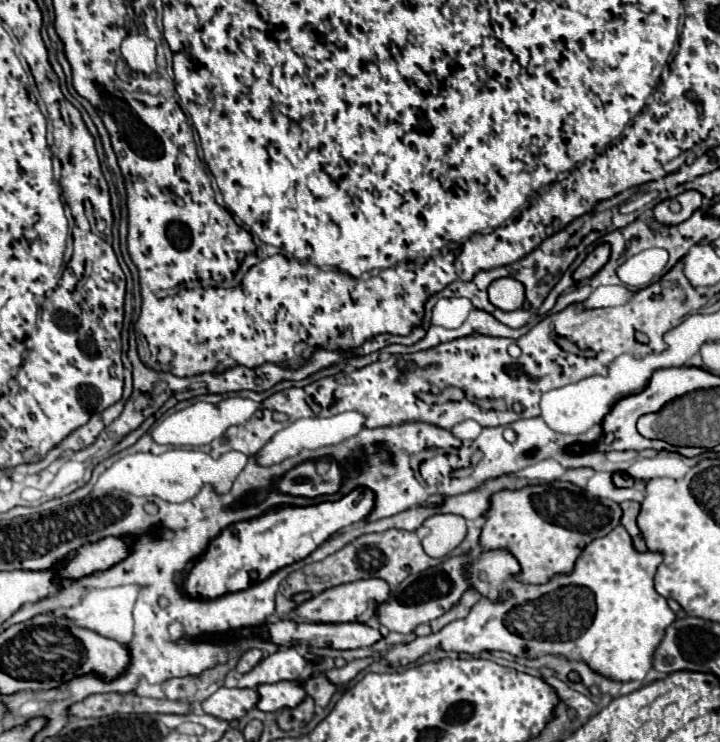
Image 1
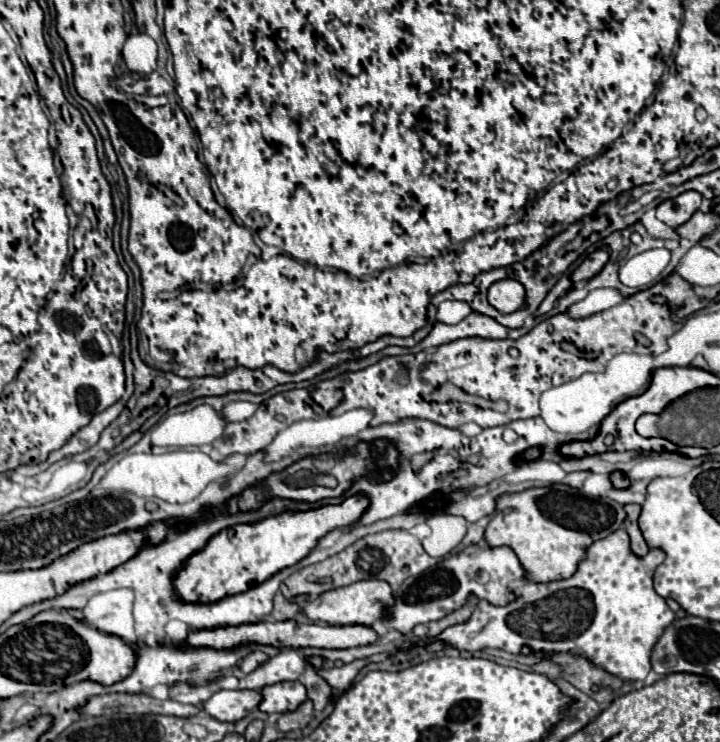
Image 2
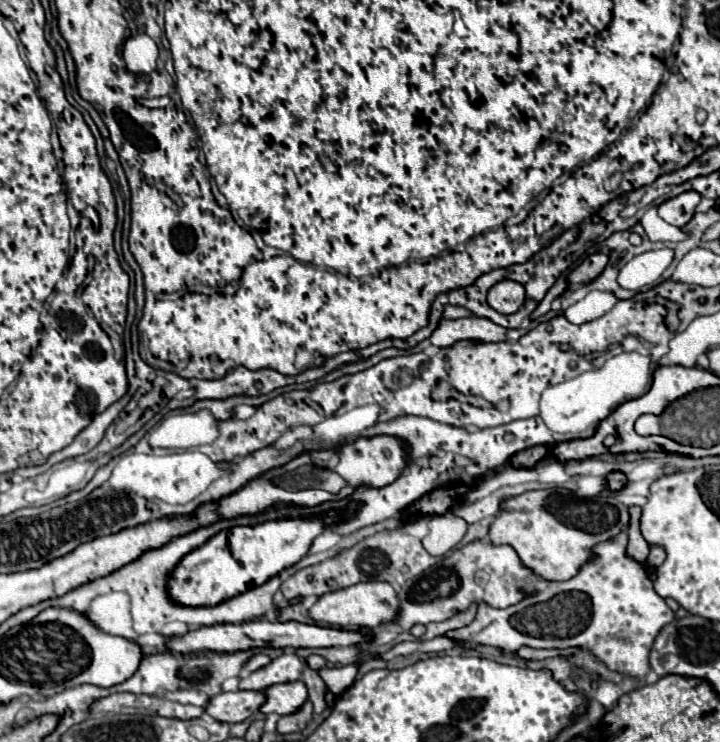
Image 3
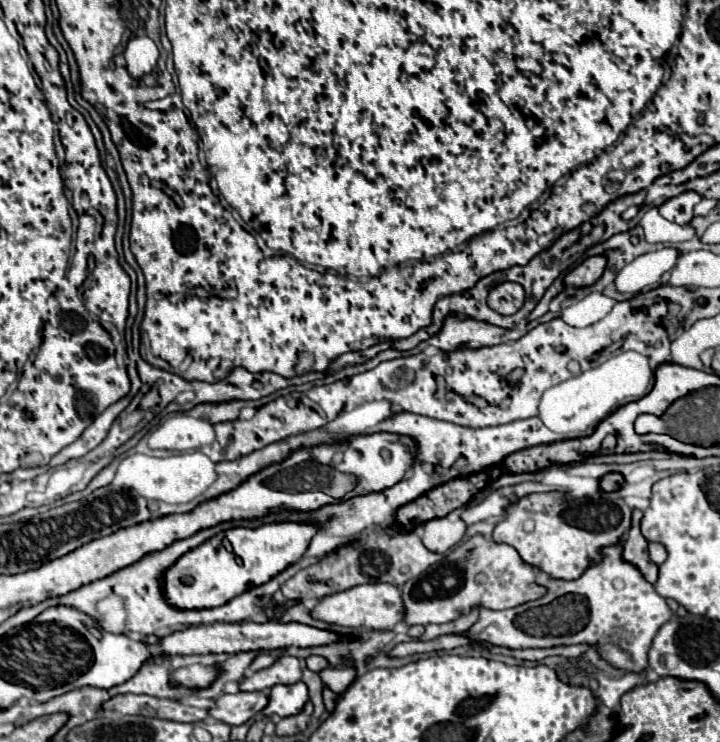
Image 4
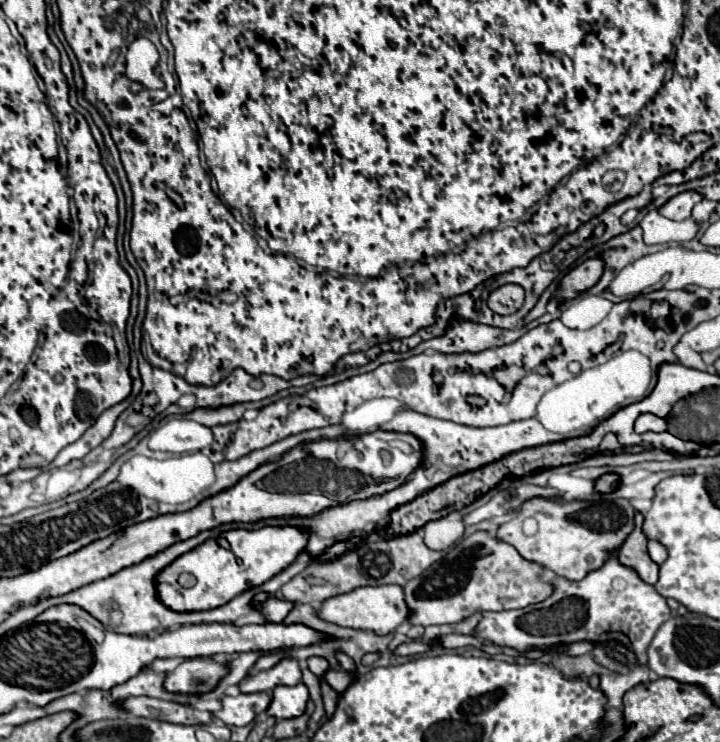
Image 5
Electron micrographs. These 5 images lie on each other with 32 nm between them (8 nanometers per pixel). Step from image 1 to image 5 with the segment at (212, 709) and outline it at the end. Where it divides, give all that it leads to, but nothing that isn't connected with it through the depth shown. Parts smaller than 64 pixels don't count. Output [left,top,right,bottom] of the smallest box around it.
[212,692,270,726]

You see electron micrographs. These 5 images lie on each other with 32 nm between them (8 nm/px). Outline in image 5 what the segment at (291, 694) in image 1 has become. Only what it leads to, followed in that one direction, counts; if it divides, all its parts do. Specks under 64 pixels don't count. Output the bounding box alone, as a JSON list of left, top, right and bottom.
[266,682,308,718]

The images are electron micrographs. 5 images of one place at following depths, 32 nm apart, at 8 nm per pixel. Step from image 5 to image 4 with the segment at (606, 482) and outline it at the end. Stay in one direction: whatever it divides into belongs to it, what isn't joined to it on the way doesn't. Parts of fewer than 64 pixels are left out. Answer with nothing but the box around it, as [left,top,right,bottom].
[602,472,624,492]

